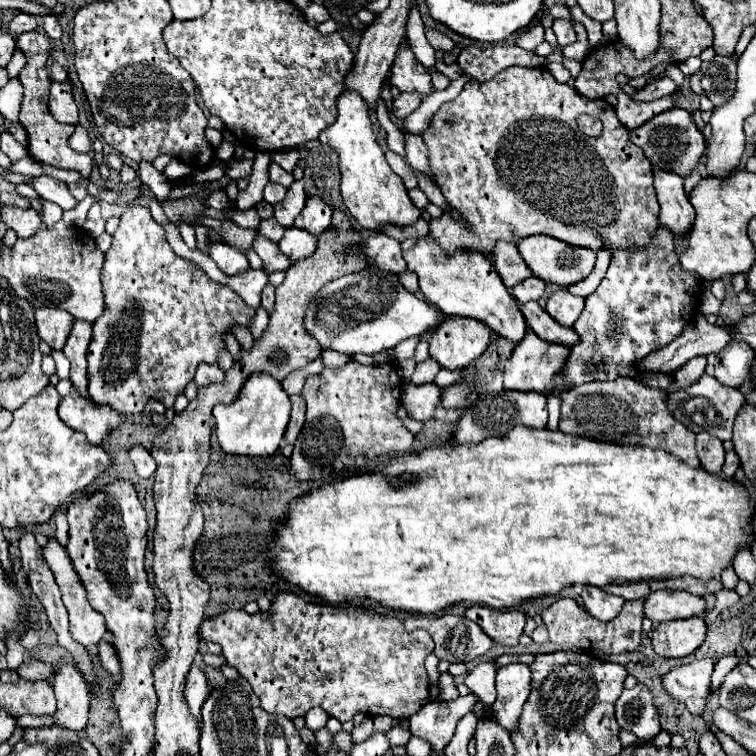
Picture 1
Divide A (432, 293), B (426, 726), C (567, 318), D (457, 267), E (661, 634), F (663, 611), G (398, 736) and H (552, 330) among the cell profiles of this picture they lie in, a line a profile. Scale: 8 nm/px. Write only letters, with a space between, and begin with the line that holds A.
A D
B
C
E
F
G
H

